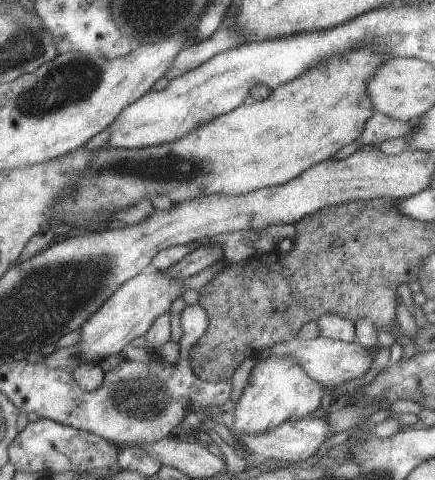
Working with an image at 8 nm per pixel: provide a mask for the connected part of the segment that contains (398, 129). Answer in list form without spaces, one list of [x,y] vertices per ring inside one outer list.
[[[377,111],[369,118],[366,129],[357,141],[360,144],[359,148],[381,146],[385,140],[405,137],[415,130],[411,121],[399,121]]]

